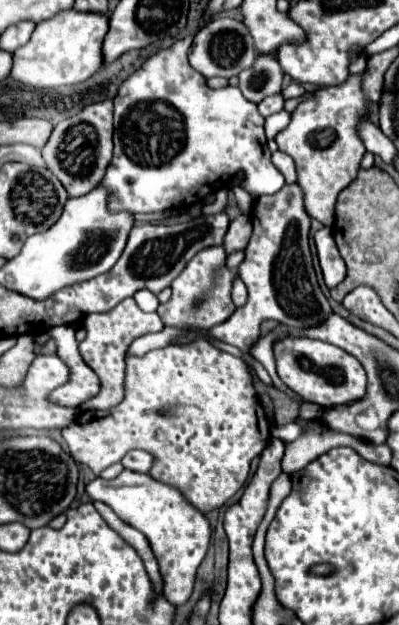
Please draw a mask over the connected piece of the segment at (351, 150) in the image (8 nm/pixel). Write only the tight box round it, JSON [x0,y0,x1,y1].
[276,76,366,228]

